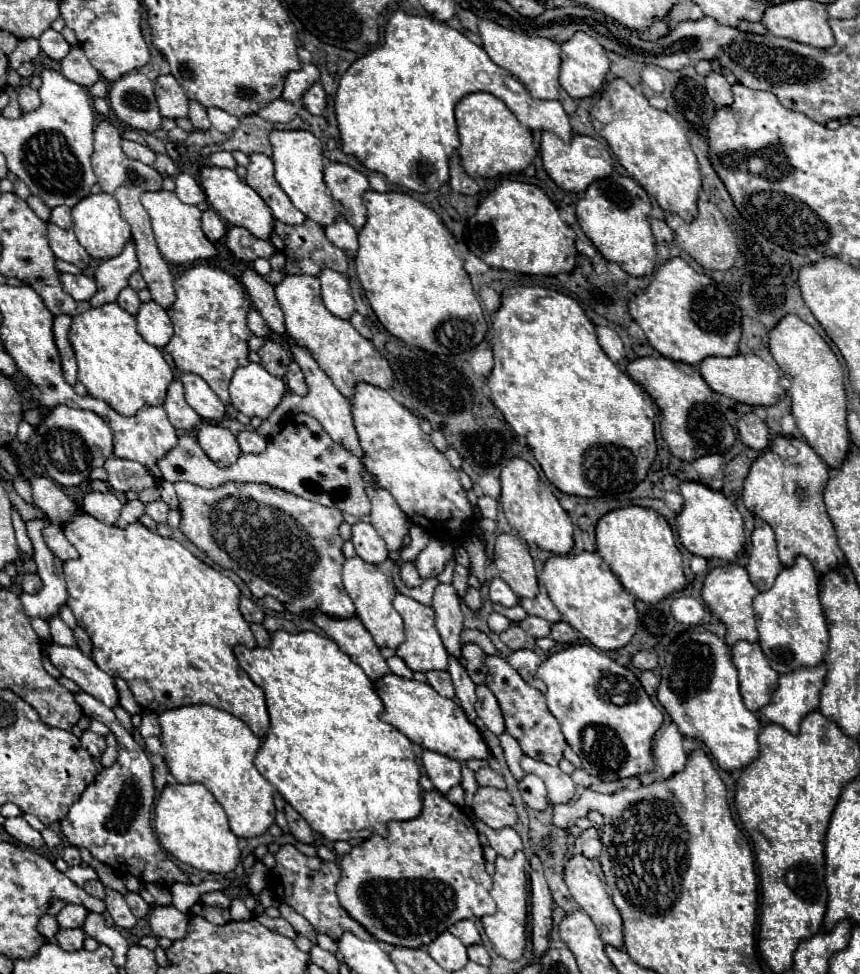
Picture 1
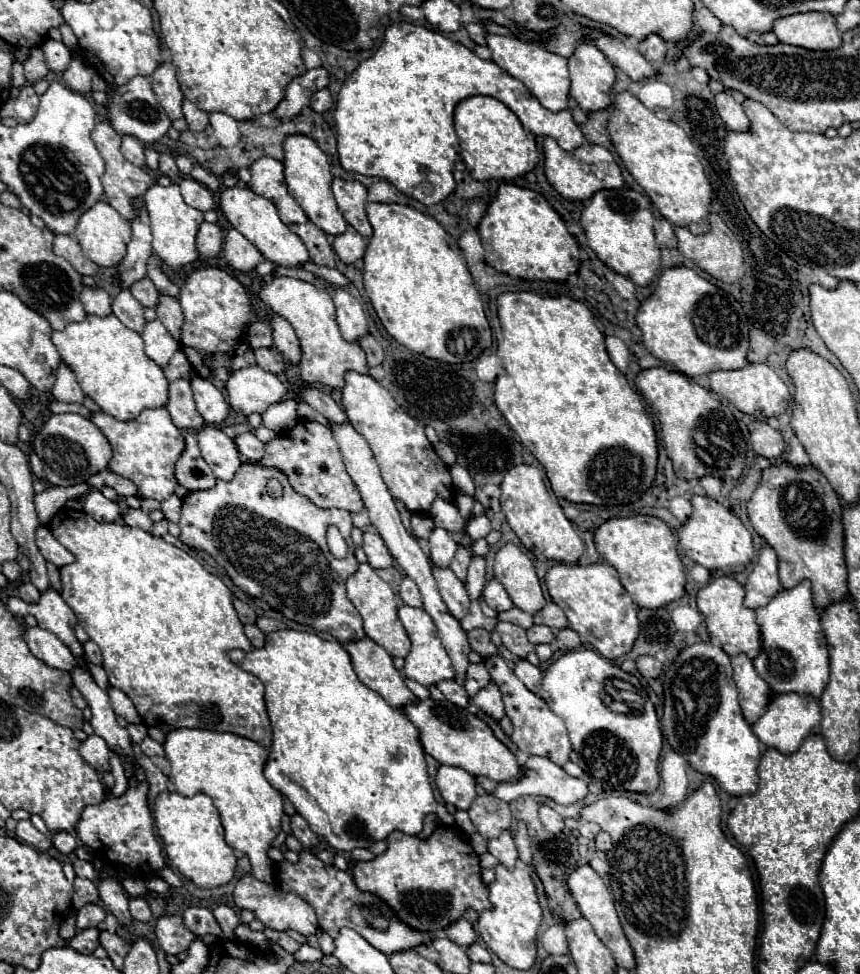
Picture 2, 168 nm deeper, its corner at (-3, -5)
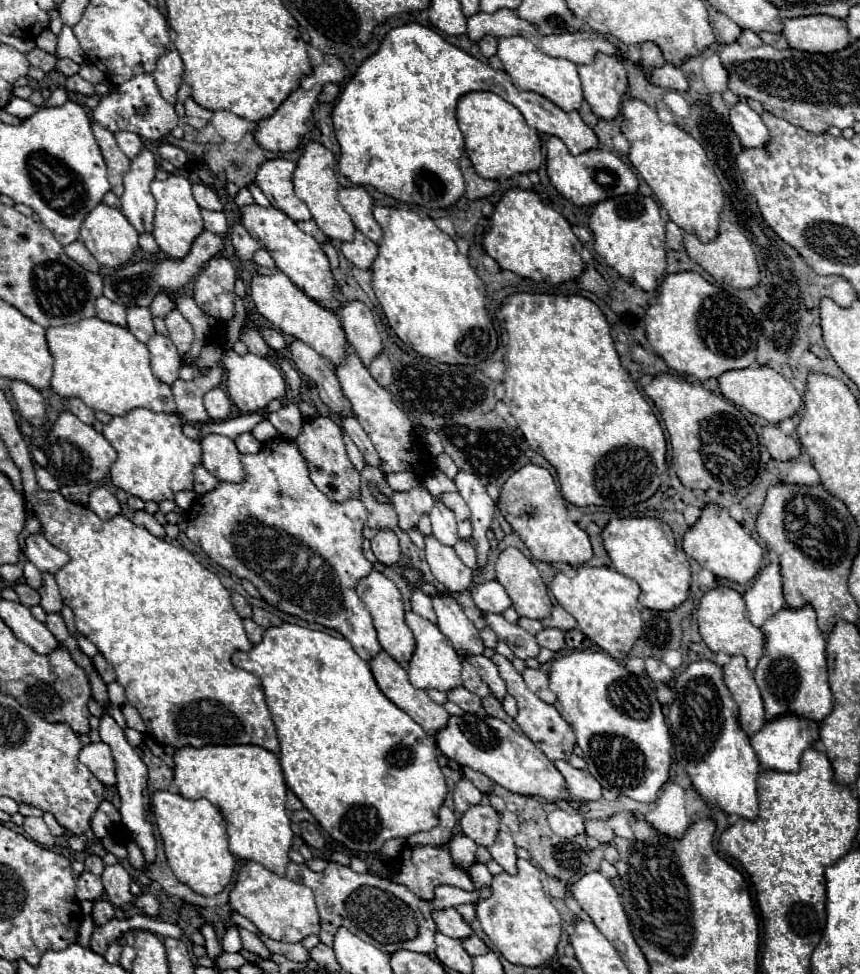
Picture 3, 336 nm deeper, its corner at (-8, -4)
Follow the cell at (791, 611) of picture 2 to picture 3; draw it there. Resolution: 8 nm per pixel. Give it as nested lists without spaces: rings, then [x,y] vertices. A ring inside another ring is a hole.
[[[812,605],[800,609],[782,607],[764,625],[762,633],[766,637],[766,655],[760,659],[754,681],[758,683],[766,707],[766,719],[774,719],[784,711],[792,709],[812,721],[822,721],[834,705],[832,691],[828,687],[828,665],[826,665],[826,637],[818,629],[816,613]]]

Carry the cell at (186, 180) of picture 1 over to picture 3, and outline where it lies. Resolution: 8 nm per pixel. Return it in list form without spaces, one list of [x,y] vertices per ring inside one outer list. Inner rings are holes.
[[[196,183],[196,185],[192,185],[192,193],[194,193],[196,203],[198,203],[202,209],[222,211],[222,203],[220,203],[218,195],[216,195],[210,187],[206,187],[204,183]]]

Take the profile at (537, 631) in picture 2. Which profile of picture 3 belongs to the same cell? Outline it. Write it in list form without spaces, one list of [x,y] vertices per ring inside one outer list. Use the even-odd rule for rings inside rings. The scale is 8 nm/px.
[[[542,629],[536,635],[536,641],[540,647],[546,647],[550,651],[560,651],[564,647],[564,631],[560,629]]]

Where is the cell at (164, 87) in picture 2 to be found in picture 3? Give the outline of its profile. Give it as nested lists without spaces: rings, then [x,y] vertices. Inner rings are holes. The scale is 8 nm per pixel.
[[[168,51],[158,59],[156,71],[152,73],[162,97],[172,105],[176,105],[176,93],[182,83],[182,71],[184,71],[184,63],[180,55],[176,51]]]

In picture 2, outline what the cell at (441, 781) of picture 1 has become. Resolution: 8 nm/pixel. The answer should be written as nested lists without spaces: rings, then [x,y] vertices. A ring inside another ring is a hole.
[[[441,766],[437,770],[437,788],[447,804],[453,804],[459,810],[467,810],[477,798],[475,778],[455,766]]]

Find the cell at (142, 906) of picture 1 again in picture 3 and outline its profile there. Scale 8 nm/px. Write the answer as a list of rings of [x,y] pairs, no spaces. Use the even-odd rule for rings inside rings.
[[[142,893],[136,897],[134,905],[148,917],[156,917],[158,915],[158,909],[160,909],[160,903],[150,895],[150,893]]]

